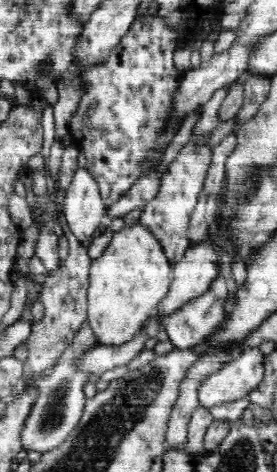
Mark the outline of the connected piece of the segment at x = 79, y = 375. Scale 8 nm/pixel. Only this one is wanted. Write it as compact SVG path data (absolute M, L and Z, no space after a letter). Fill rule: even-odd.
M153 316L149 324L135 336L133 340L119 344L119 346L95 346L87 352L83 352L81 358L73 359L72 355L66 355L65 360L59 360L59 364L53 366L53 372L49 376L43 376L39 380L39 398L31 407L27 420L21 430L21 444L26 451L49 452L49 449L57 448L78 425L81 420L83 408L86 404L86 396L83 393L83 386L89 382L91 375L100 376L107 370L113 370L118 366L128 365L128 362L135 358L145 346L149 338L157 336L159 330L163 330L163 324Z

